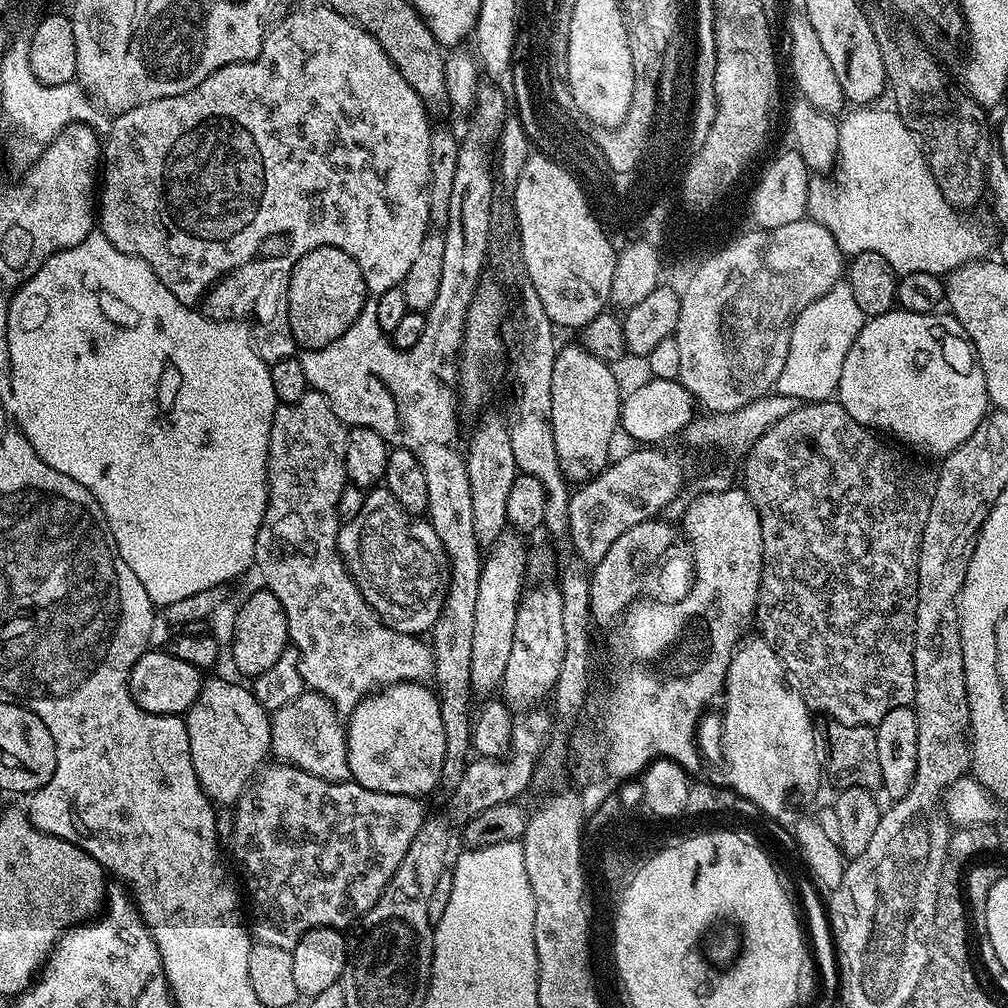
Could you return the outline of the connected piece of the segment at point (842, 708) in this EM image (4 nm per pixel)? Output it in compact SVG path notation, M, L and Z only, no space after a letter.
M835 399L808 402L803 406L793 407L782 419L771 424L747 449L748 457L744 460L742 487L745 494L750 498L750 502L754 502L754 510L758 510L758 522L762 526L762 546L764 547L764 565L760 571L760 599L756 602L756 615L754 617L755 623L757 625L760 623L760 628L758 628L759 635L763 636L766 642L770 642L770 646L778 654L778 658L784 664L785 673L790 677L796 691L806 702L808 709L816 714L825 712L825 717L828 720L837 720L839 724L849 724L850 726L875 726L880 724L882 718L886 718L886 714L890 714L890 710L909 707L912 704L914 690L916 689L916 683L914 682L914 650L916 649L920 532L927 522L928 513L930 513L931 499L934 498L936 490L936 476L932 472L928 473L922 465L915 464L912 460L907 460L902 453L895 452L892 448L887 448L879 438L881 439L879 435L873 434L869 429L863 428L858 422L854 422L854 418L850 418L850 414L846 414L844 407Z

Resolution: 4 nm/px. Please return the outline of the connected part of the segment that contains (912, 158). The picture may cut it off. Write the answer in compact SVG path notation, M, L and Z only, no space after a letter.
M860 106L849 114L845 120L839 121L840 133L838 134L838 154L834 165L834 173L836 172L836 180L824 180L828 178L816 178L809 183L808 186L808 209L807 215L811 219L818 221L822 226L826 226L826 230L830 230L830 234L834 238L834 242L838 242L841 252L845 257L851 258L857 256L860 252L873 252L874 254L882 254L882 258L886 258L886 262L891 266L892 271L897 274L905 272L925 272L926 274L934 274L935 276L944 278L949 273L961 268L964 264L975 263L983 259L987 253L988 240L985 234L980 230L979 226L970 218L964 216L965 213L961 209L952 207L950 202L946 202L946 198L942 194L942 190L938 190L938 182L934 182L934 174L928 165L928 159L924 156L924 149L921 148L919 140L906 126L906 122L902 122L902 118L894 110L888 112L884 108L876 108L880 106Z

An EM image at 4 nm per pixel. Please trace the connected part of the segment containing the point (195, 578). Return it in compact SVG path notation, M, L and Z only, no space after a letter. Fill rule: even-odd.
M94 230L85 240L78 242L76 248L67 248L54 253L26 283L20 285L8 306L8 349L12 367L10 393L12 404L10 403L10 408L14 413L16 423L20 425L20 431L24 433L30 446L34 446L38 458L42 458L42 462L46 462L46 466L54 466L54 470L58 470L58 474L66 474L66 478L74 478L74 482L78 482L86 488L92 488L92 492L96 492L96 496L100 496L100 504L104 504L104 508L108 508L108 516L112 516L112 528L116 528L116 540L120 540L120 552L124 552L124 560L128 560L130 570L134 570L138 582L142 582L142 590L146 590L153 605L166 606L170 602L182 602L182 598L190 598L190 594L198 594L198 590L210 590L210 586L219 584L227 585L228 580L242 575L247 568L253 567L256 559L258 530L262 526L264 511L268 508L268 447L278 401L274 394L274 382L270 382L269 361L263 360L259 351L254 347L254 336L247 323L238 320L209 320L196 309L187 308L185 304L178 302L178 298L174 298L174 294L170 294L170 290L166 290L166 286L162 286L162 282L154 274L154 270L150 270L150 266L146 262L142 262L142 258L122 254L104 237L103 232Z

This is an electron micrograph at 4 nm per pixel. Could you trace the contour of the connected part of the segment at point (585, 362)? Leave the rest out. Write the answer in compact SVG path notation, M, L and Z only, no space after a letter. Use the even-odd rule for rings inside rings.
M583 346L576 348L561 347L556 353L554 362L554 382L550 394L550 414L554 426L554 450L558 450L558 462L564 475L572 482L591 480L603 472L610 463L608 447L612 444L620 422L620 405L622 391L616 376L611 372L605 361L599 360L594 354L587 352Z

